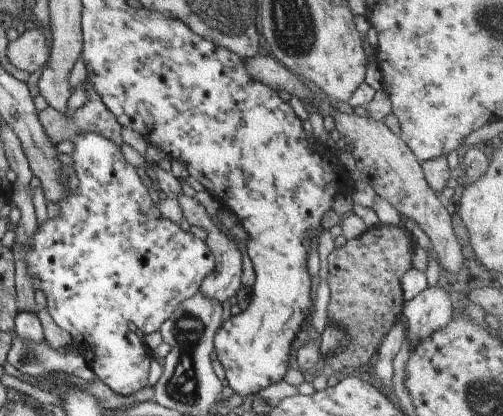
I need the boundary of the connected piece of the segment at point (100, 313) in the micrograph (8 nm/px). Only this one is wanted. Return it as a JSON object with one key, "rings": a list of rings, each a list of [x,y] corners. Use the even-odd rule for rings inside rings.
{"rings":[[[80,133],[73,138],[72,143],[75,145],[75,151],[68,154],[71,158],[71,168],[62,165],[68,178],[68,194],[57,204],[61,214],[55,216],[53,220],[47,219],[41,228],[36,230],[30,246],[26,249],[26,265],[30,277],[39,278],[39,288],[45,295],[46,308],[53,322],[70,334],[75,341],[76,350],[89,364],[94,376],[119,396],[130,397],[139,389],[147,386],[151,352],[142,342],[143,334],[151,334],[152,331],[159,330],[160,324],[169,318],[175,306],[182,300],[191,298],[198,291],[202,280],[211,272],[214,260],[203,241],[192,236],[189,230],[181,230],[179,226],[161,217],[157,204],[152,202],[148,190],[141,184],[137,173],[135,173],[135,168],[123,159],[123,155],[110,140],[95,133]]]}

